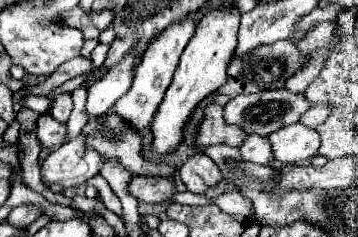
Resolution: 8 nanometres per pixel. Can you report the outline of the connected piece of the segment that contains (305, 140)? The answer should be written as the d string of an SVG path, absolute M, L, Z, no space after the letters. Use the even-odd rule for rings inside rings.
M302 123L282 127L268 135L274 157L280 163L300 163L318 153L320 147L320 135L316 129L310 129Z

